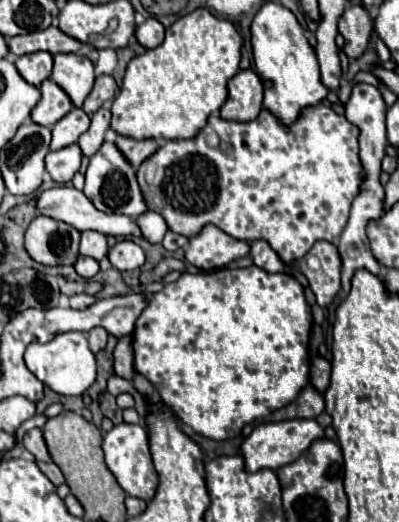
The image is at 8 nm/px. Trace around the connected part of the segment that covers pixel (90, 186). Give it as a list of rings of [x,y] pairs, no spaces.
[[[105,142],[97,154],[91,156],[89,168],[85,172],[85,188],[83,194],[93,202],[93,206],[105,214],[125,214],[125,216],[139,216],[147,212],[147,206],[143,204],[143,194],[139,192],[139,184],[135,180],[135,168],[119,156],[119,150],[113,142]]]

